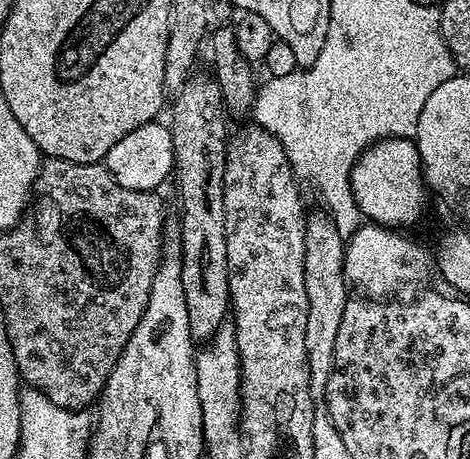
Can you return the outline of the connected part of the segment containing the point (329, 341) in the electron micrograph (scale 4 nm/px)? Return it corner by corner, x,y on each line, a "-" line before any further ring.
310,215
305,222
303,270
303,286
307,286
307,366
309,389
314,398
324,397
327,378
333,369
335,337
339,334
339,322
343,318
345,304
351,298
345,279
346,237
339,234
335,222
329,215
320,215

